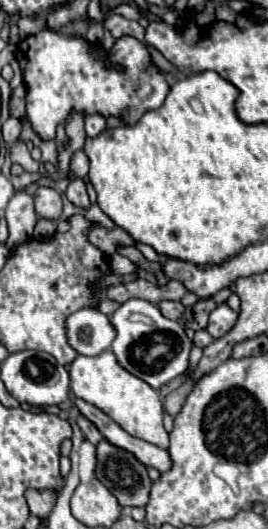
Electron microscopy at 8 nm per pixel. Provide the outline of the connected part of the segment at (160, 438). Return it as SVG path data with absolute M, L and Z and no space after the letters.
M104 350L98 356L78 356L70 364L70 390L72 394L76 394L76 398L94 404L104 414L108 414L128 434L152 442L160 448L168 448L168 434L162 426L164 410L158 392L138 376L132 376L126 368L122 368L112 350Z

